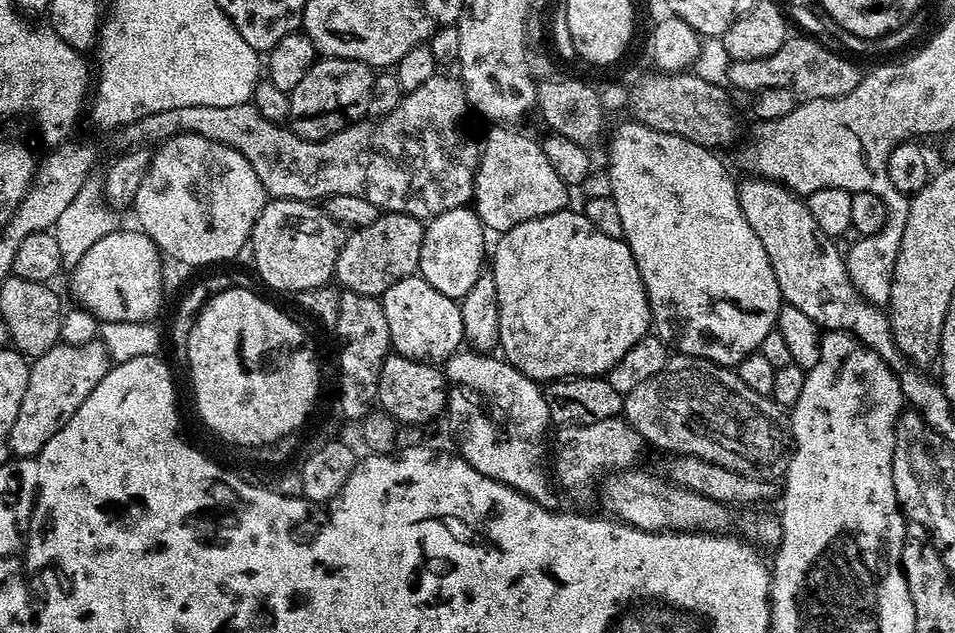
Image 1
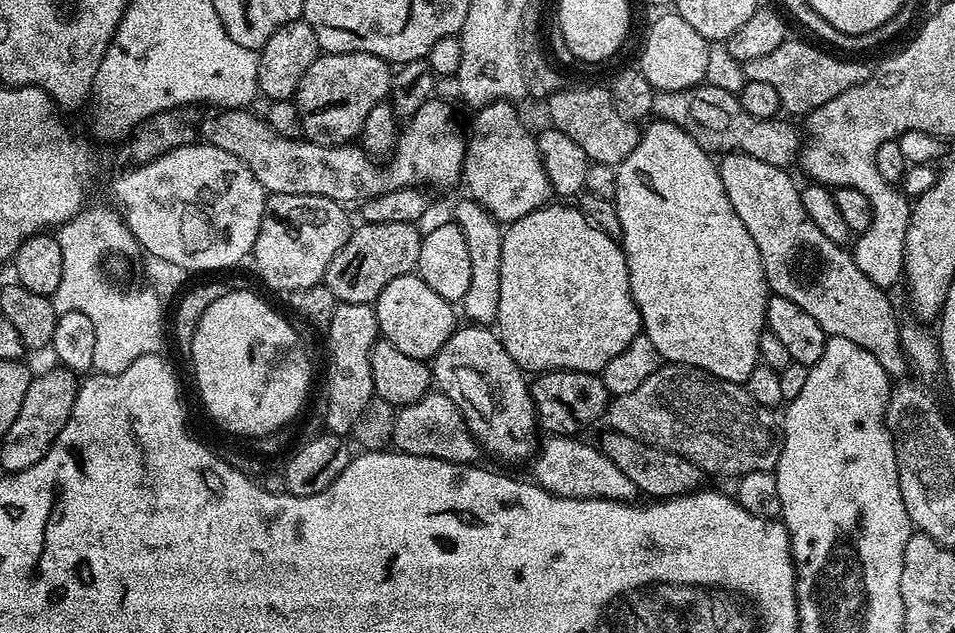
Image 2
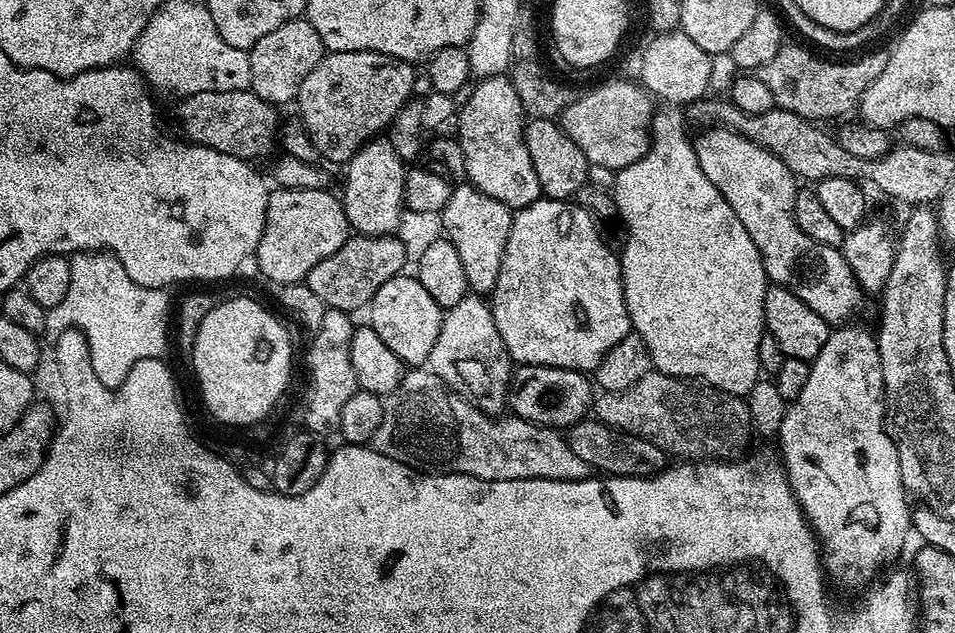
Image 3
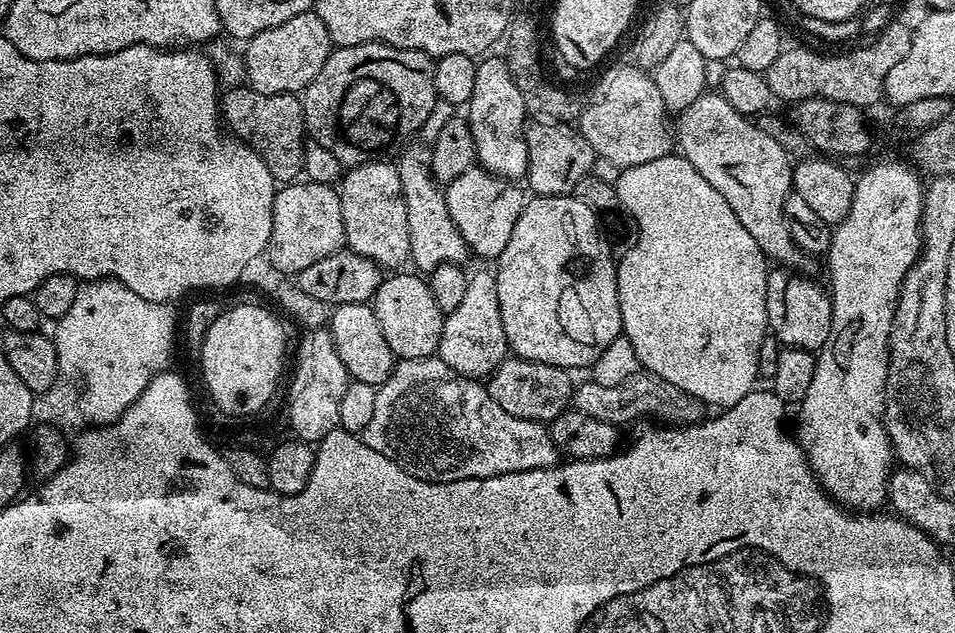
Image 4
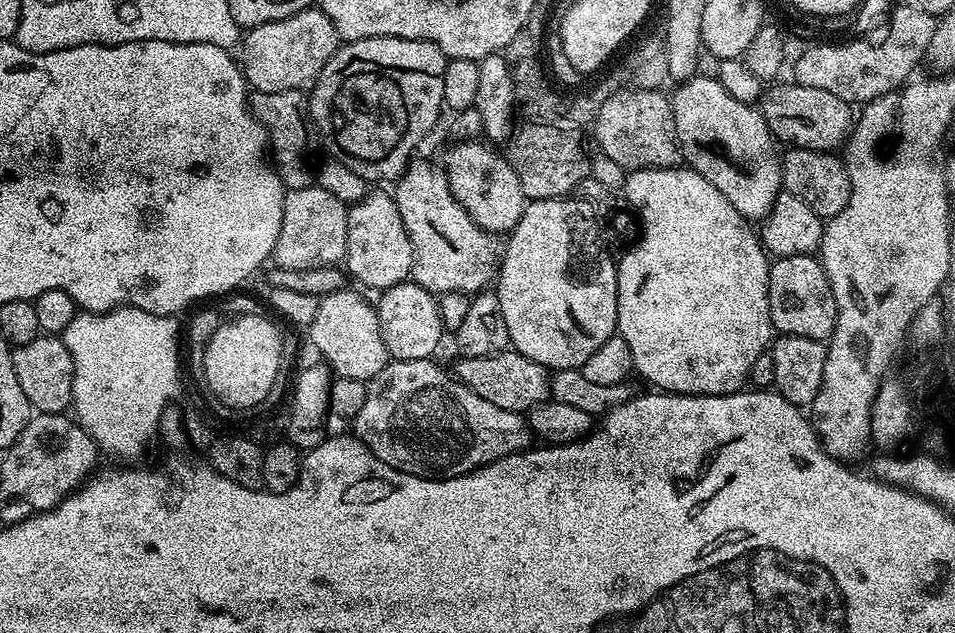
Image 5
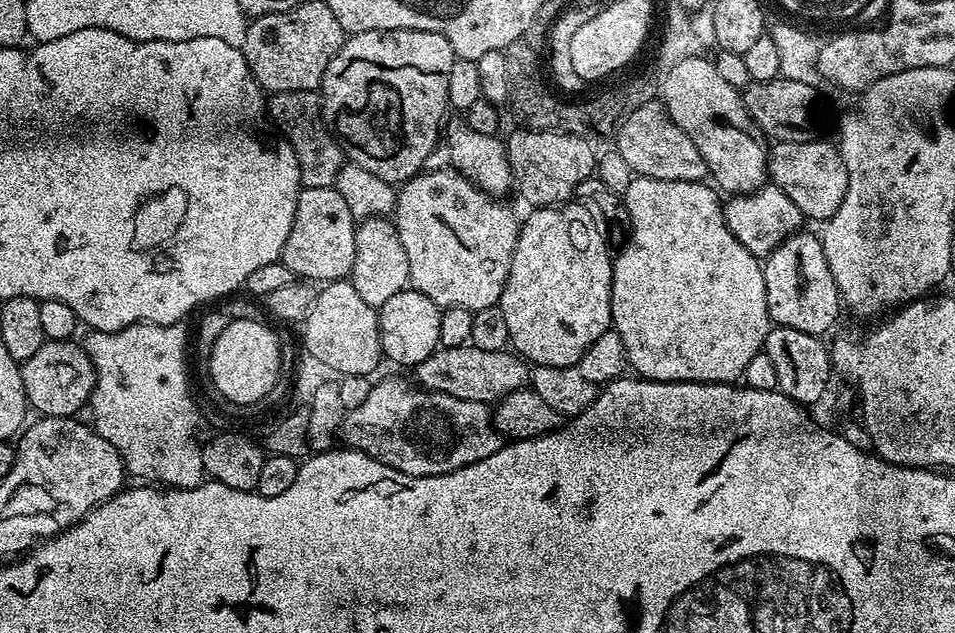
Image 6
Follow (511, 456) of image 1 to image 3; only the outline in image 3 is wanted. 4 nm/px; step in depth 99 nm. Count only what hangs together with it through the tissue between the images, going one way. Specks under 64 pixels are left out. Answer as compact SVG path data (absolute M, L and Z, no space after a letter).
M466 295L458 306L444 312L438 342L434 342L434 350L430 350L427 367L438 374L450 390L466 398L475 408L481 408L486 415L499 417L508 408L514 361L502 342L502 334L498 334L494 314L485 297Z

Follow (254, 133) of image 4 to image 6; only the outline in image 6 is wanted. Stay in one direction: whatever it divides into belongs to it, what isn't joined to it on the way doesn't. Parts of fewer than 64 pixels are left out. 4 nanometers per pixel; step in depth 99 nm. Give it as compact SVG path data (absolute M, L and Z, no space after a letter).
M306 90L271 93L266 100L266 115L282 137L283 143L288 144L296 156L300 164L301 185L305 188L333 187L338 170L345 164L346 157L328 125L324 123L319 95Z

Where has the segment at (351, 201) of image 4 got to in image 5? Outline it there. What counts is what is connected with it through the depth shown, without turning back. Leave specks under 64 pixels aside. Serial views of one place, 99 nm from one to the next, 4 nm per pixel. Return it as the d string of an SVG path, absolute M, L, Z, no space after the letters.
M369 191L363 199L348 208L347 242L347 271L352 272L360 283L381 292L409 279L413 246L391 193Z

